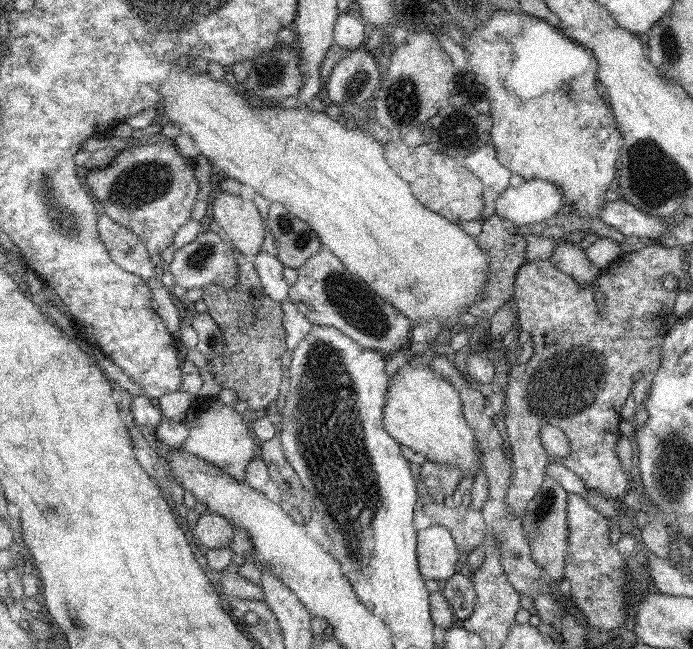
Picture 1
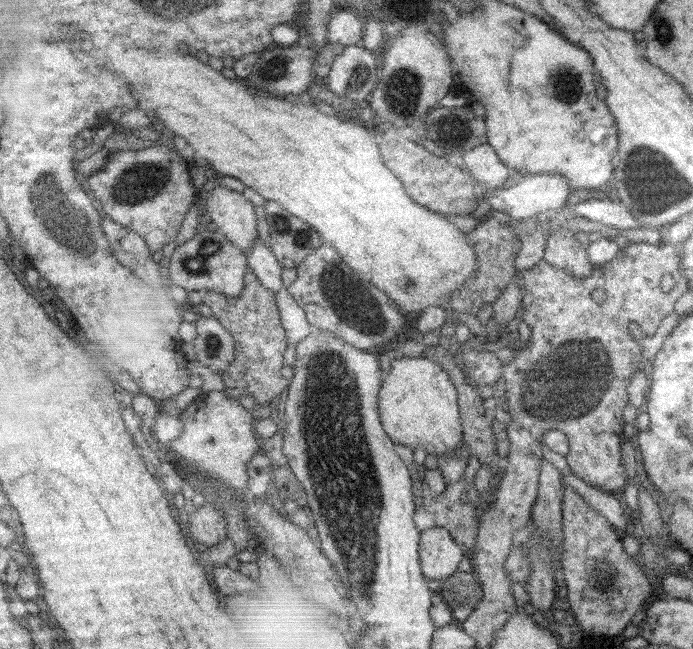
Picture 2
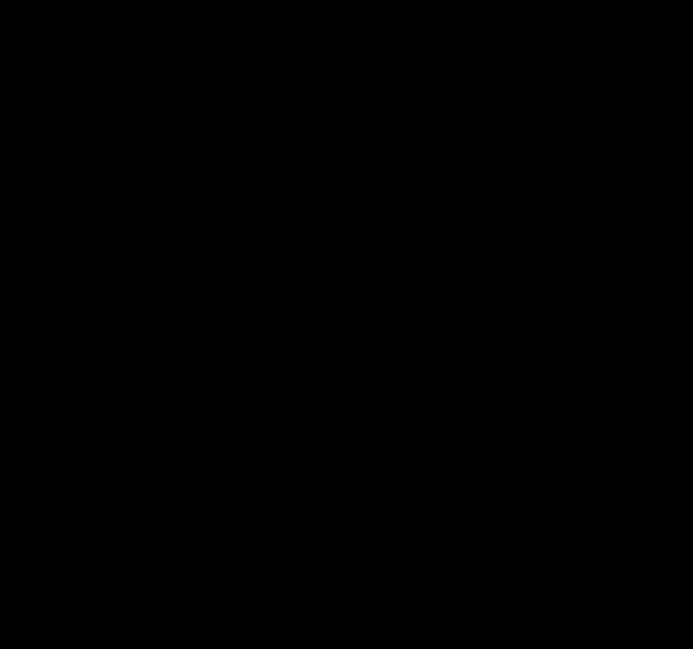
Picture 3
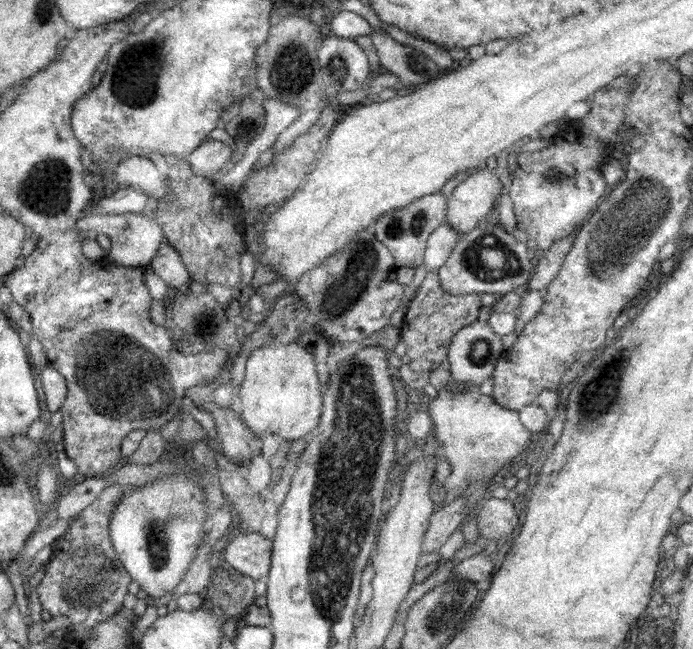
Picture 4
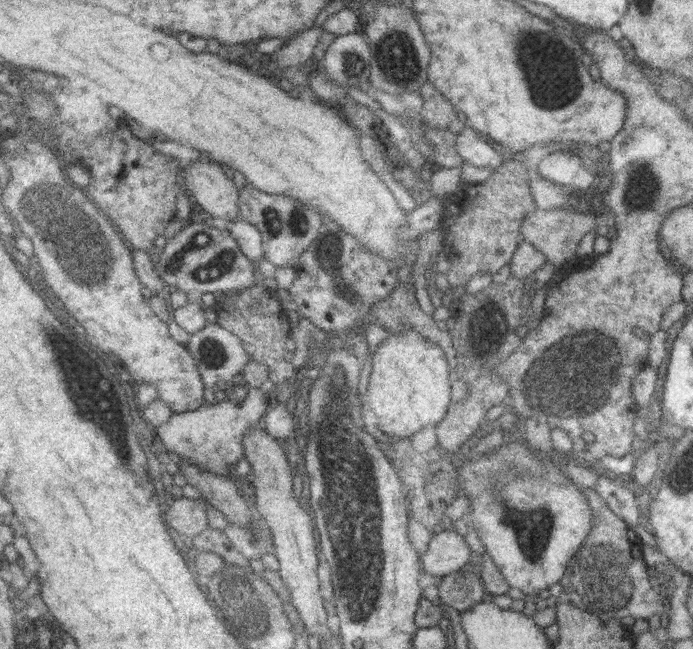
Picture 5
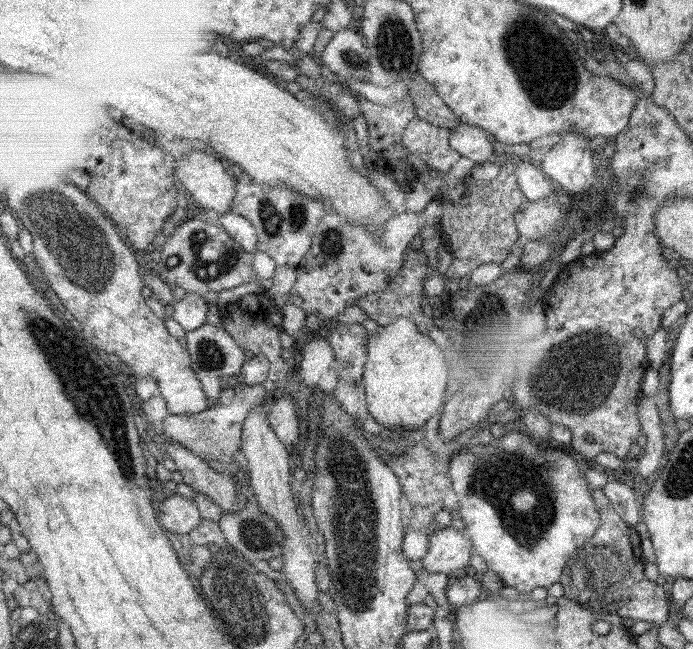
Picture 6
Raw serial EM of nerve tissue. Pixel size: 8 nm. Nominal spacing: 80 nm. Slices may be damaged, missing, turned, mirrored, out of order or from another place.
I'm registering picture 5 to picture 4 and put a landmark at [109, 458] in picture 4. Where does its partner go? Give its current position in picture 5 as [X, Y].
[583, 458]

